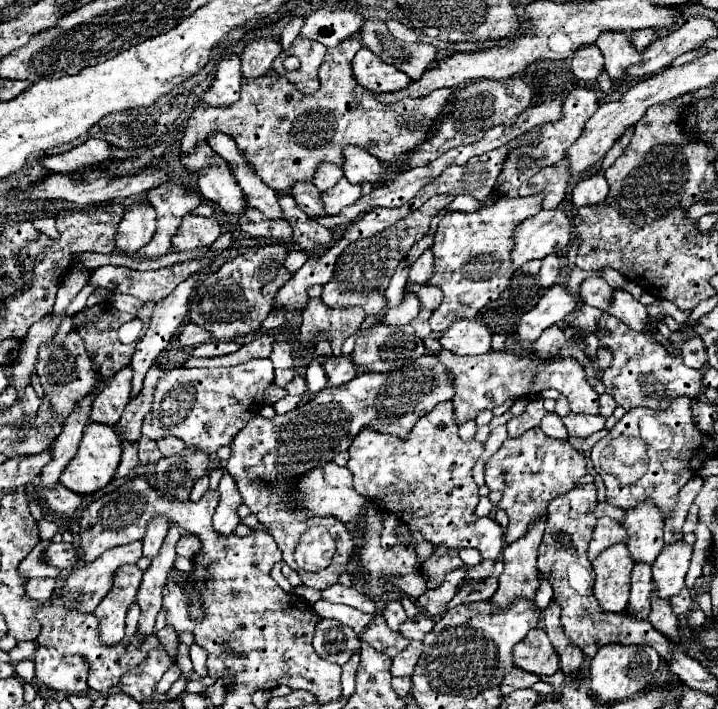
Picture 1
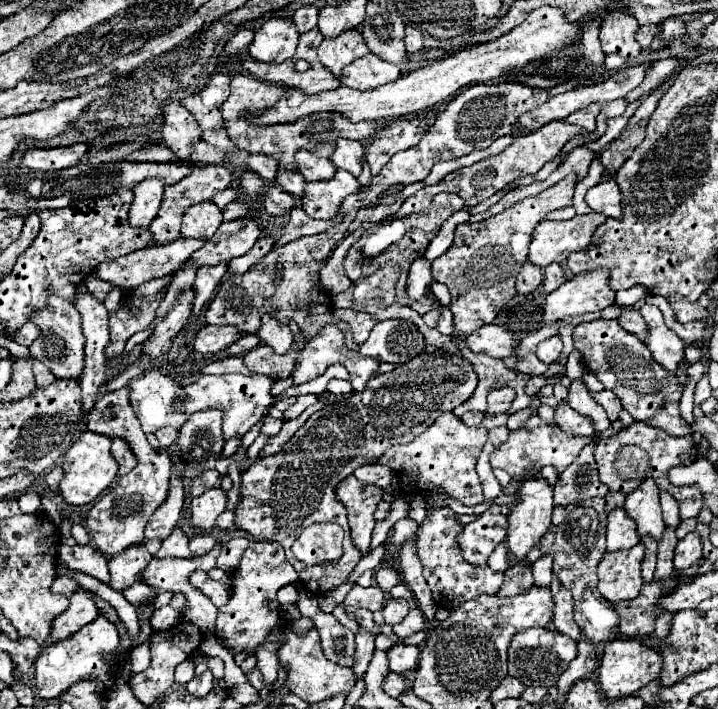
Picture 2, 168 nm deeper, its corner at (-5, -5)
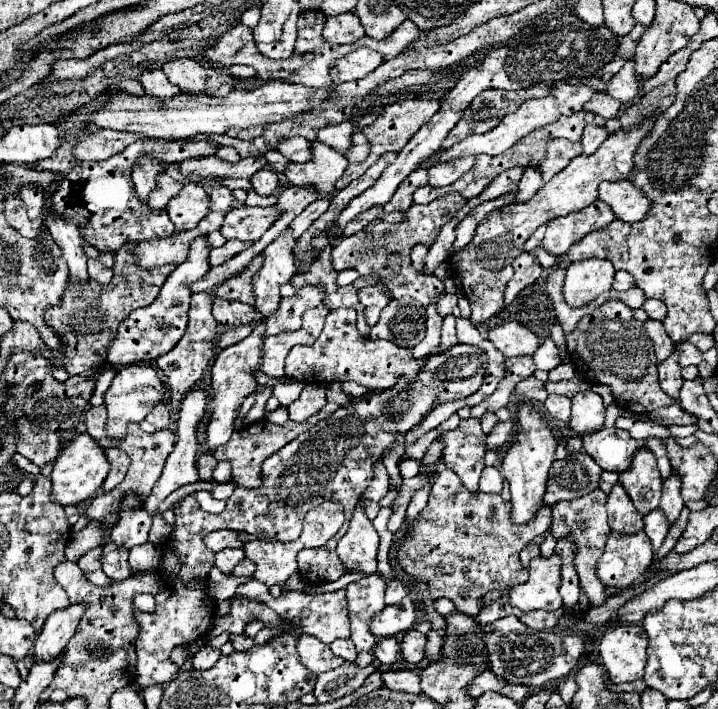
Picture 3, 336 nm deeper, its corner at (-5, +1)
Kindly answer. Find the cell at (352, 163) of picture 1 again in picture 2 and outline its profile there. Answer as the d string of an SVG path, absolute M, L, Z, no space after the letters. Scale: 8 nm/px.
M337 140L337 148L331 156L331 162L335 164L335 168L347 170L351 172L355 178L359 178L361 168L363 168L363 156L365 156L365 148L361 142L357 140Z

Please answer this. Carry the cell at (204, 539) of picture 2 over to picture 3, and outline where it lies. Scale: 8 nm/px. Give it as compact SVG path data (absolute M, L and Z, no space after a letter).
M217 530L205 536L205 546L219 552L221 548L245 548L245 542L241 542L233 530Z

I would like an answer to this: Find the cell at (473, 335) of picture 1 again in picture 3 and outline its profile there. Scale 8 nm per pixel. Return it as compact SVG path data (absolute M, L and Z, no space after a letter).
M507 322L503 326L489 330L489 340L507 358L535 354L535 350L539 348L539 336L533 334L531 330L527 330L519 322Z

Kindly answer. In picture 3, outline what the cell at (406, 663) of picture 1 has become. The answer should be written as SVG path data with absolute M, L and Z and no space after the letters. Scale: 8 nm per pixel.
M383 638L377 642L377 646L371 650L375 654L375 658L385 664L391 666L399 660L399 642L395 638Z

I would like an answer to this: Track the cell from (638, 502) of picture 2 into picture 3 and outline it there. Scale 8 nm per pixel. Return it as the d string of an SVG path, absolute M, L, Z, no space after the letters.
M637 450L629 470L619 474L619 482L625 486L627 494L641 514L647 514L659 506L661 474L657 468L657 458L651 450Z

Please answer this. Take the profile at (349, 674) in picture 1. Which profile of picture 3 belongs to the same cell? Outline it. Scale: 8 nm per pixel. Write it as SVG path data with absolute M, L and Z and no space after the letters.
M371 574L361 578L359 582L351 582L347 586L349 600L349 620L351 620L351 640L357 650L371 650L375 646L375 636L369 632L371 616L381 612L385 602L385 580L379 574Z

